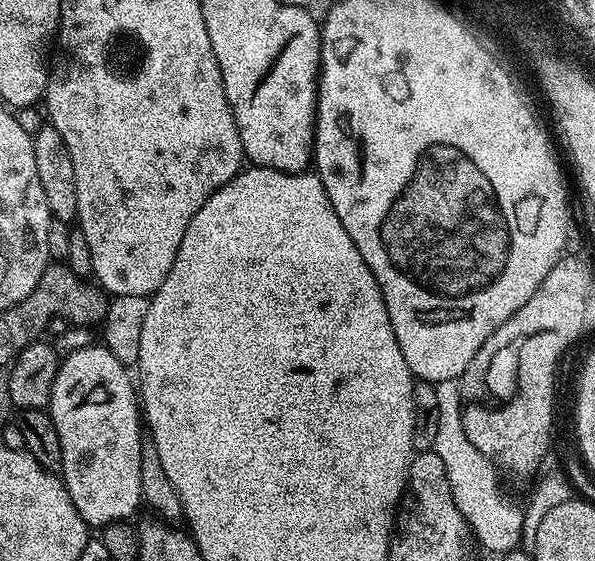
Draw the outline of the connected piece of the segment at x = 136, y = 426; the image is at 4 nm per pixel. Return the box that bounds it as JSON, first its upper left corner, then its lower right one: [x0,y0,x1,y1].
[47,343,143,527]

